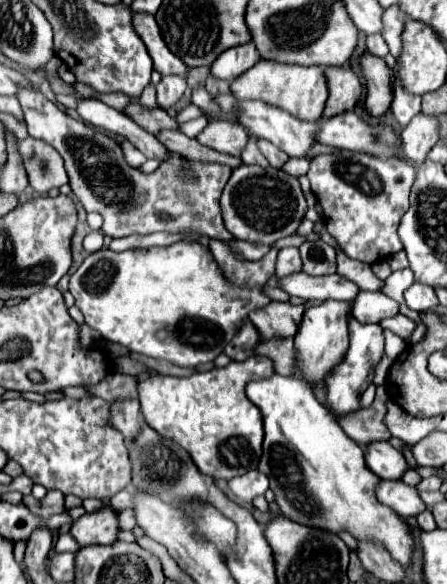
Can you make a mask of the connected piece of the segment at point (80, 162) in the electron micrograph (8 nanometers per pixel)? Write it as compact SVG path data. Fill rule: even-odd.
M18 91L24 117L28 121L28 133L34 139L50 143L64 159L70 187L76 199L86 211L96 211L104 217L102 231L110 237L126 235L148 235L156 231L178 233L190 231L222 241L232 241L220 215L220 195L230 179L230 167L216 163L190 161L178 153L170 155L154 173L142 173L130 167L124 159L120 143L94 127L66 115L54 101L46 99L36 91ZM183 171L190 171L194 177L184 179Z

